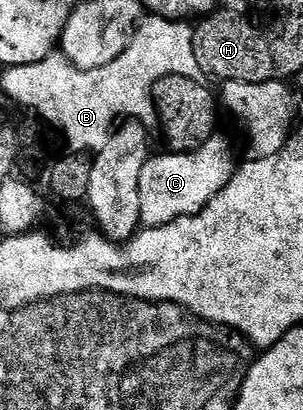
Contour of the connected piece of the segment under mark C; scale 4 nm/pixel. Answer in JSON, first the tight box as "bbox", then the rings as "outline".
{"bbox":[140,133,237,227],"outline":[[[216,133],[205,145],[201,145],[198,151],[189,151],[186,153],[166,153],[148,158],[145,169],[141,171],[140,177],[140,224],[143,227],[160,227],[166,223],[172,223],[174,219],[180,219],[186,215],[196,215],[221,193],[225,185],[235,175],[237,162],[235,163],[235,147],[229,140],[223,136],[223,133]]]}

